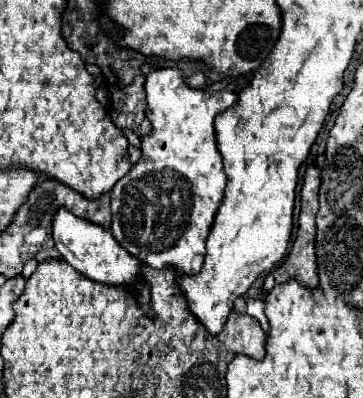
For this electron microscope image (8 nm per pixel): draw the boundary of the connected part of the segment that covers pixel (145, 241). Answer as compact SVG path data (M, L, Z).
M158 69L146 77L146 95L148 95L146 117L150 119L154 131L152 135L142 139L142 157L138 159L138 163L110 191L114 211L110 229L114 239L142 263L156 269L172 265L178 273L196 275L202 269L206 237L212 229L212 221L222 203L224 187L228 181L222 167L222 157L216 149L214 117L232 107L238 101L238 93L236 91L208 93L204 89L192 89L184 79L182 69Z

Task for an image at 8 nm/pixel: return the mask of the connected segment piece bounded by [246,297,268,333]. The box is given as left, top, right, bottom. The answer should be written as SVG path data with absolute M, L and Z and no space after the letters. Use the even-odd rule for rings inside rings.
M246 297L246 313L252 315L254 319L258 319L264 327L264 331L268 333L268 319L264 315L264 303L260 299L252 299L252 297Z

